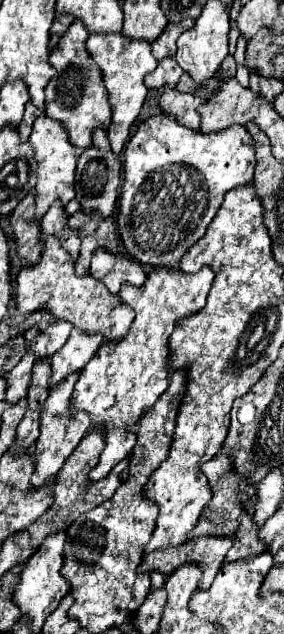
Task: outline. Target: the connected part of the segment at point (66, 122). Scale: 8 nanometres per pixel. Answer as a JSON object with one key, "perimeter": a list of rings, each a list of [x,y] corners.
{"perimeter":[[[73,22],[73,26],[63,34],[57,48],[49,56],[49,64],[57,70],[57,74],[45,88],[47,118],[61,122],[67,128],[69,142],[79,150],[91,146],[91,134],[95,128],[107,128],[107,122],[111,122],[109,118],[111,110],[107,108],[107,90],[103,90],[103,78],[95,62],[87,58],[85,50],[87,38],[89,38],[87,30],[83,30],[79,22]]]}

